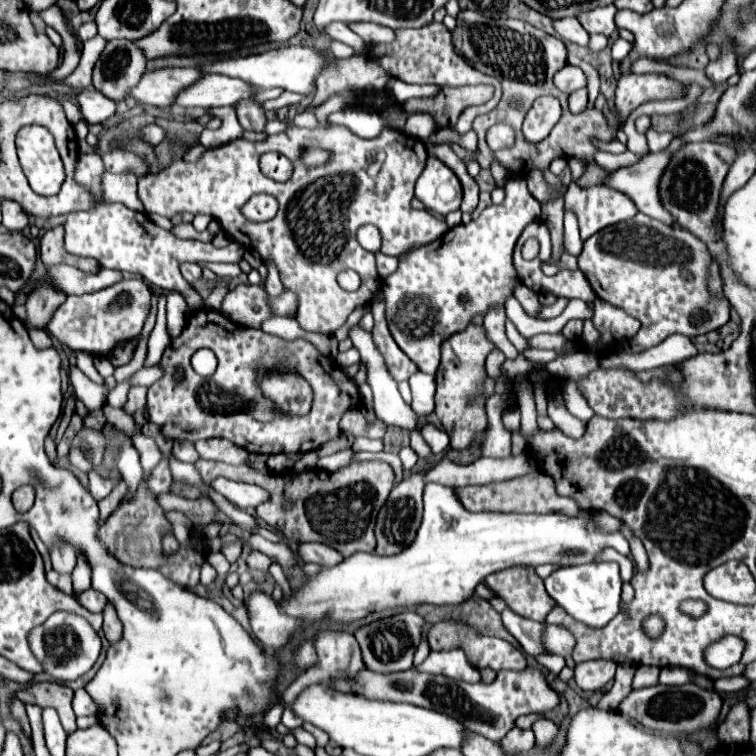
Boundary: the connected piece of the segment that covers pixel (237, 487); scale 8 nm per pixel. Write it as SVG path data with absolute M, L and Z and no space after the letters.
M216 477L210 483L210 487L216 489L218 493L222 493L232 505L236 505L240 509L256 507L268 499L268 493L264 493L264 489L260 489L256 485L240 483L240 481L230 481L226 477Z

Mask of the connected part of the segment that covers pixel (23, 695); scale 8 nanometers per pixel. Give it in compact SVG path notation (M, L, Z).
M36 683L24 691L18 691L16 695L22 703L38 705L40 709L46 709L46 707L56 709L64 731L72 733L78 729L76 727L76 715L70 707L72 695L74 695L74 691L70 687L60 685L60 683Z

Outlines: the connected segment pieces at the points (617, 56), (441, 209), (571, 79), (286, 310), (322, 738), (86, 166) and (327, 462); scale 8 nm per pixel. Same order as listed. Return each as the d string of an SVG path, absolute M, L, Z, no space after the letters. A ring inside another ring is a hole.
M614 39L614 43L612 43L612 59L614 61L620 61L620 59L624 59L626 55L628 55L628 49L630 49L632 45L628 43L628 41L624 41L624 39Z
M428 157L422 175L416 181L416 197L436 215L448 215L460 209L462 185L454 171L440 159Z
M566 65L564 69L560 69L560 73L556 73L554 81L556 81L556 87L560 91L568 93L568 95L572 91L580 89L580 87L586 87L586 75L584 75L584 71L580 67L572 67L572 65Z
M284 289L278 297L268 297L270 309L280 317L296 317L298 313L298 295L290 289Z
M308 722L304 723L302 725L302 728L304 728L306 731L310 732L314 736L316 740L316 746L324 748L327 745L329 736L325 731L315 727Z
M96 153L90 155L80 155L78 159L78 169L76 169L76 179L88 187L90 191L94 191L94 195L100 195L100 175L104 171L102 159Z
M344 449L344 451L338 451L334 455L328 455L328 457L322 457L318 459L318 467L324 469L324 471L338 471L342 467L348 467L352 463L352 451L350 449Z

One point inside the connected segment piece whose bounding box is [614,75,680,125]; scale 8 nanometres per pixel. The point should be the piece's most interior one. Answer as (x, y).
(632, 91)

